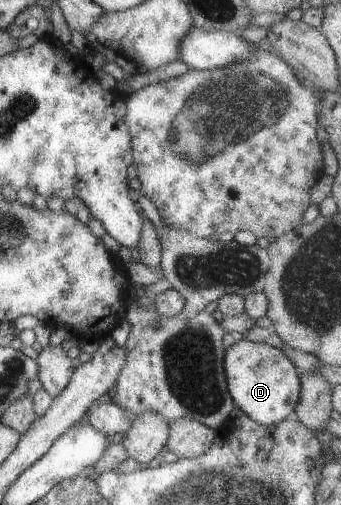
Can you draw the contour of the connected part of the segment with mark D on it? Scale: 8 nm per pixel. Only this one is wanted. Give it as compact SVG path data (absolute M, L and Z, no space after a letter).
M243 338L226 348L224 365L232 400L251 420L265 426L276 425L296 410L302 373L280 348Z

